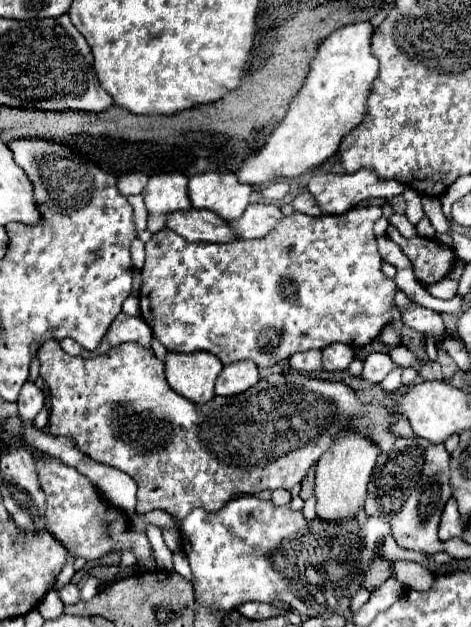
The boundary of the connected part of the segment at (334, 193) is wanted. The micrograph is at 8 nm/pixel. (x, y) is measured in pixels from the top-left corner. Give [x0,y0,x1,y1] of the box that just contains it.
[308,170,384,214]

